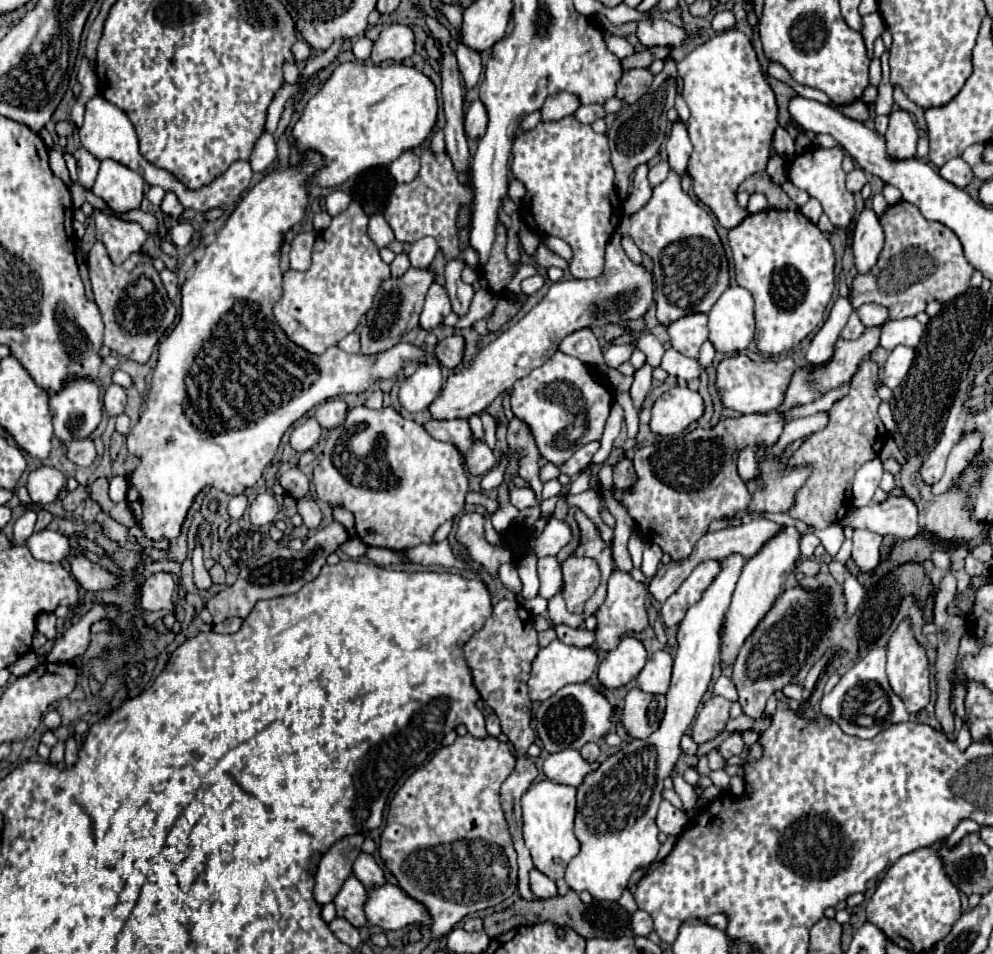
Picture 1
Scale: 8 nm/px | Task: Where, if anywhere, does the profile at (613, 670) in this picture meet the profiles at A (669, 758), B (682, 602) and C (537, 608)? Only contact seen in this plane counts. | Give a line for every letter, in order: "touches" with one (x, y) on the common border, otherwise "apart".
A: apart
B: apart
C: apart

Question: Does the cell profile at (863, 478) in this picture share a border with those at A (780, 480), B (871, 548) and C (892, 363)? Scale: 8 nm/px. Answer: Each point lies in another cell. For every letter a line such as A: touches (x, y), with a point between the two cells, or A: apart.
A: apart
B: apart
C: apart

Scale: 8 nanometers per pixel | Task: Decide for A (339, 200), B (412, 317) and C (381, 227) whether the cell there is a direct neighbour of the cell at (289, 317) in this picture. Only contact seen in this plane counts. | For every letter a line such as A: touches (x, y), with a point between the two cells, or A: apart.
A: touches (343, 210)
B: touches (372, 301)
C: touches (369, 236)

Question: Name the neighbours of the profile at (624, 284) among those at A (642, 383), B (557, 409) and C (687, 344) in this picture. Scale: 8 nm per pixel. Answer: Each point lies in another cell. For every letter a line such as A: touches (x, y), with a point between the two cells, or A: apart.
A: apart
B: touches (532, 369)
C: apart

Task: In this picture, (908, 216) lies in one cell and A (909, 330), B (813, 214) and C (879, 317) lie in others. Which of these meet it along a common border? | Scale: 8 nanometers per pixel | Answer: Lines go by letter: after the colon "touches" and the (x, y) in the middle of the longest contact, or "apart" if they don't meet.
A: touches (902, 317)
B: apart
C: touches (876, 303)

